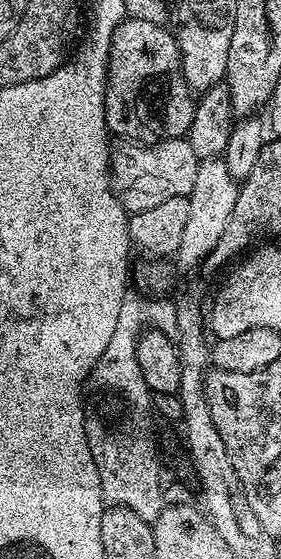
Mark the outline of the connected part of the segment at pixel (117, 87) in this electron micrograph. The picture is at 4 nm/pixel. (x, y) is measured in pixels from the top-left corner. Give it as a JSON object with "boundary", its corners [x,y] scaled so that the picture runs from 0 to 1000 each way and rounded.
{"boundary":[[[470,32],[434,34],[427,47],[420,47],[416,52],[402,55],[402,73],[395,75],[395,82],[388,84],[388,141],[374,154],[374,222],[388,229],[391,238],[399,238],[406,245],[431,243],[416,247],[456,247],[463,252],[473,254],[555,254],[566,250],[623,250],[655,245],[662,238],[669,238],[673,227],[680,225],[680,215],[687,211],[694,211],[694,166],[687,159],[673,156],[669,150],[651,147],[651,138],[644,134],[644,91],[637,89],[637,82],[630,81],[626,63],[619,63],[619,59],[605,55],[605,52],[584,43],[555,43],[552,39],[516,39],[509,36],[477,36]]]}

